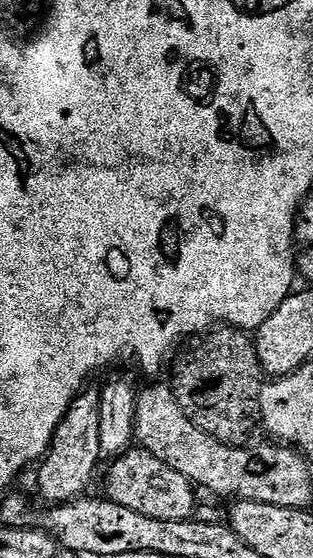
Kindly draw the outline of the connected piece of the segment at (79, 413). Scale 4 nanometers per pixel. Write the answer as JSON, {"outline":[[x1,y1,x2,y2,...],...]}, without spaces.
{"outline":[[98,387,81,391,75,401,73,401,72,408,70,408,67,416,60,422,59,428,53,437,53,442,50,446,50,451,42,459,39,469,39,492,42,498,48,505,61,505,64,502,73,501,77,497,82,497,88,490,86,490,97,470,98,464,101,464,101,414,99,412,101,400,101,393]]}

